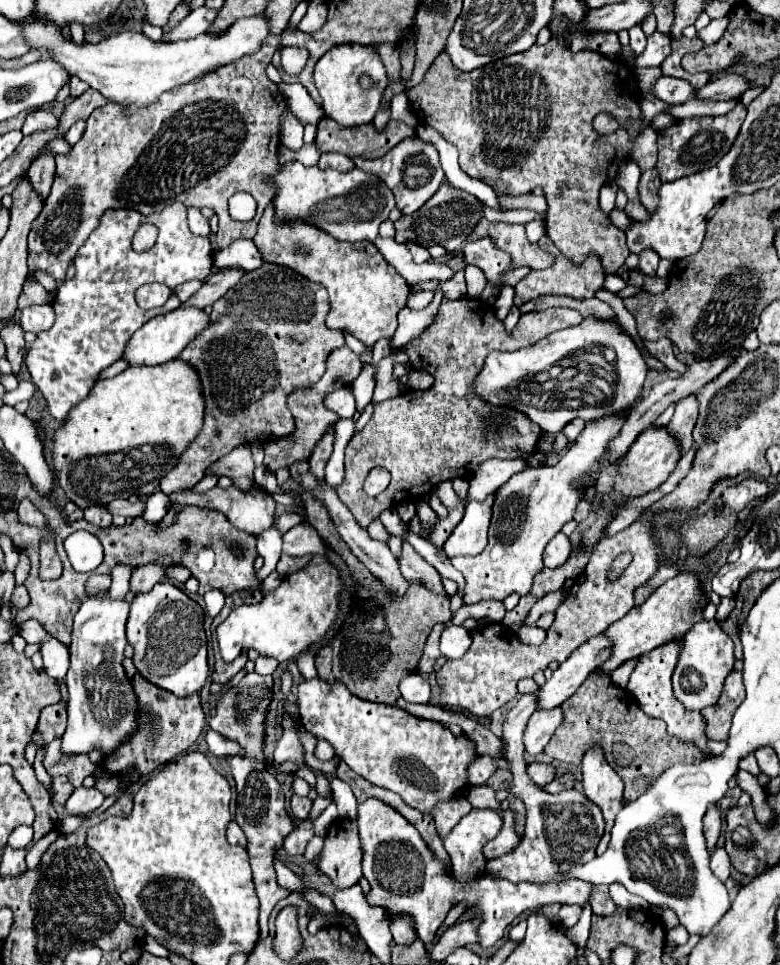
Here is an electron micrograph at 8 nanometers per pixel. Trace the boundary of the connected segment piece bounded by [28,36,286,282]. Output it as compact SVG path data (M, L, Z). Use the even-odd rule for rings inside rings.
M268 36L262 42L262 48L254 52L254 56L244 56L238 64L218 68L196 84L184 84L184 108L182 88L174 88L174 92L164 92L154 104L138 108L138 112L126 112L126 106L122 104L106 104L104 108L92 112L86 132L72 148L72 152L66 156L56 156L56 178L52 184L52 194L48 196L40 216L34 220L28 236L28 276L34 278L34 272L42 270L62 282L68 264L76 256L76 250L98 226L102 214L110 208L132 208L148 216L152 212L160 212L174 202L182 202L188 208L208 206L218 216L218 250L226 248L232 240L238 238L252 240L266 204L274 198L274 184L270 176L274 176L274 172L278 172L280 168L278 118L282 116L286 102L278 86L272 84L266 76L266 66L270 64L274 50L278 48L278 42L280 36ZM240 190L250 192L258 202L256 216L250 222L236 222L228 214L228 198Z

